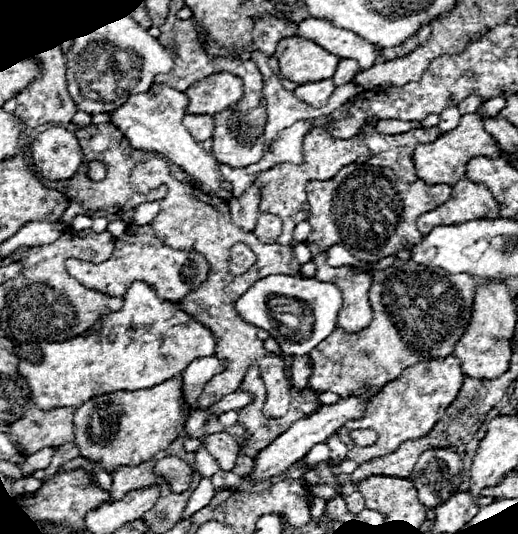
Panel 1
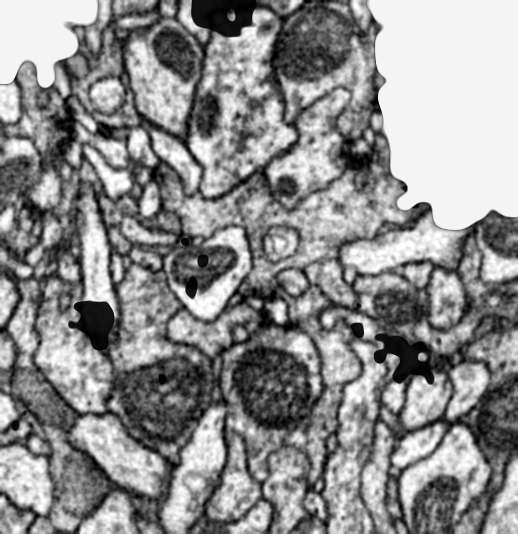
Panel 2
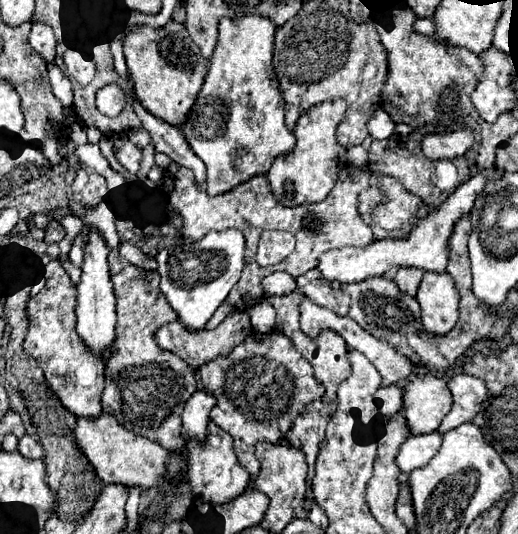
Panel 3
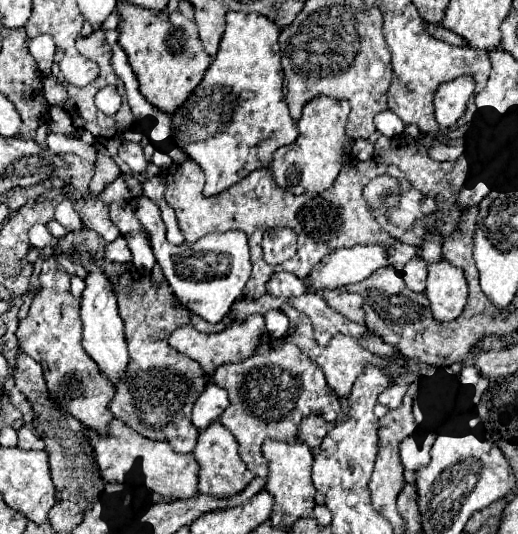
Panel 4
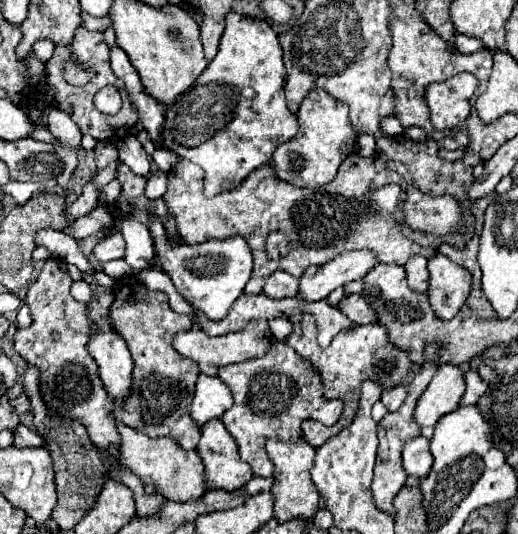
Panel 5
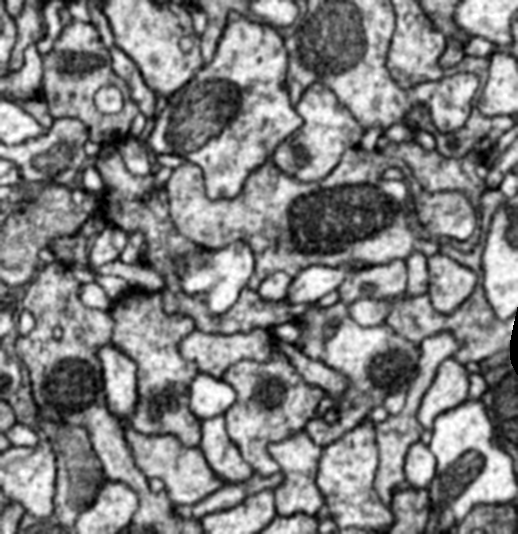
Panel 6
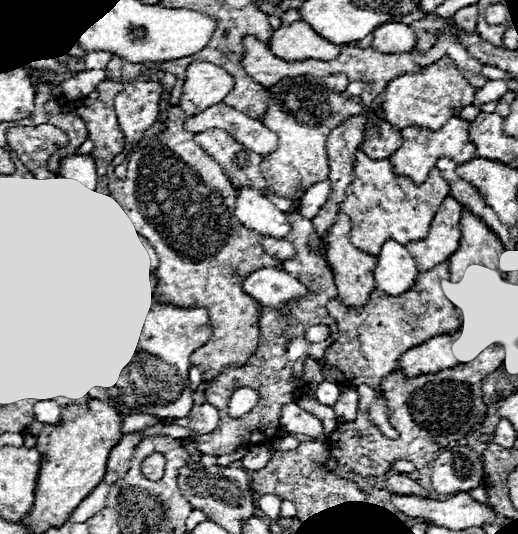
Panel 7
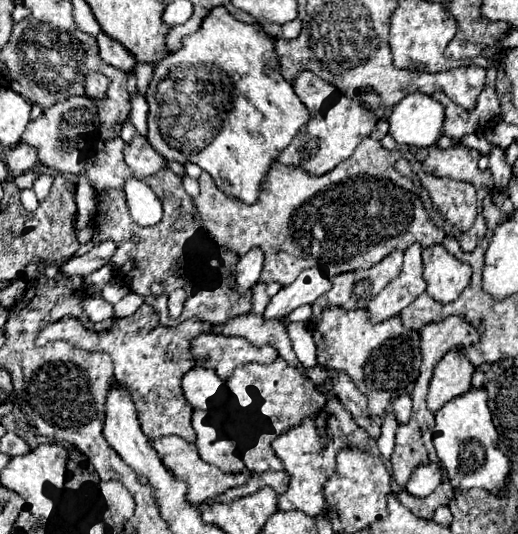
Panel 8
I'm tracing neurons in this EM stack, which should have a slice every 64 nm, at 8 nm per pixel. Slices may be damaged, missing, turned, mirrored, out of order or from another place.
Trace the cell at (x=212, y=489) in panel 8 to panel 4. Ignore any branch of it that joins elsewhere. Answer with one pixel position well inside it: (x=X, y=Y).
(x=126, y=456)

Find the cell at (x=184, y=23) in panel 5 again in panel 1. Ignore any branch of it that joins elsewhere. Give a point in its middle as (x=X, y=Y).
(x=117, y=429)

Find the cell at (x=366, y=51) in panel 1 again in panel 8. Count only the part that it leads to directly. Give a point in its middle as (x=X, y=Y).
(x=425, y=481)

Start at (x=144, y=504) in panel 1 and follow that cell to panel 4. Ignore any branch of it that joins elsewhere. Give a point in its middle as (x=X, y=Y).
(x=98, y=0)

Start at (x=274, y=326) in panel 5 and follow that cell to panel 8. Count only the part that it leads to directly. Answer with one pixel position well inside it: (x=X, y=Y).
(x=303, y=340)

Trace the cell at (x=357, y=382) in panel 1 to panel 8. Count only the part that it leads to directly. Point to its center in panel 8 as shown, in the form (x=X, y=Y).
(x=151, y=360)

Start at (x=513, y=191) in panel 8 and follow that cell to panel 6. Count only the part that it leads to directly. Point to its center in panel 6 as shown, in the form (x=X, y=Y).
(x=509, y=187)

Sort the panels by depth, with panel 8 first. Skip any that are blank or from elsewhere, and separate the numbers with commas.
8, 7, 6, 5, 4, 3, 2, 1

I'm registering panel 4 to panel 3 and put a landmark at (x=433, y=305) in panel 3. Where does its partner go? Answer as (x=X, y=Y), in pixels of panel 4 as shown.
(x=438, y=297)

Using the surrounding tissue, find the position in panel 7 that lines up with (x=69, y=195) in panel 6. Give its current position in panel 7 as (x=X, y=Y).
(x=260, y=470)

